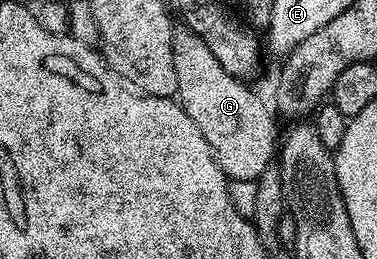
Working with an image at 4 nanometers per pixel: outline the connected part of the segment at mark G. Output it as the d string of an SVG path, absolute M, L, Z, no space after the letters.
M186 28L179 29L174 35L173 61L176 65L178 101L204 134L214 152L214 160L229 179L257 181L260 174L271 167L278 148L276 122L267 104L246 86L248 84L245 81L228 74L203 40Z

